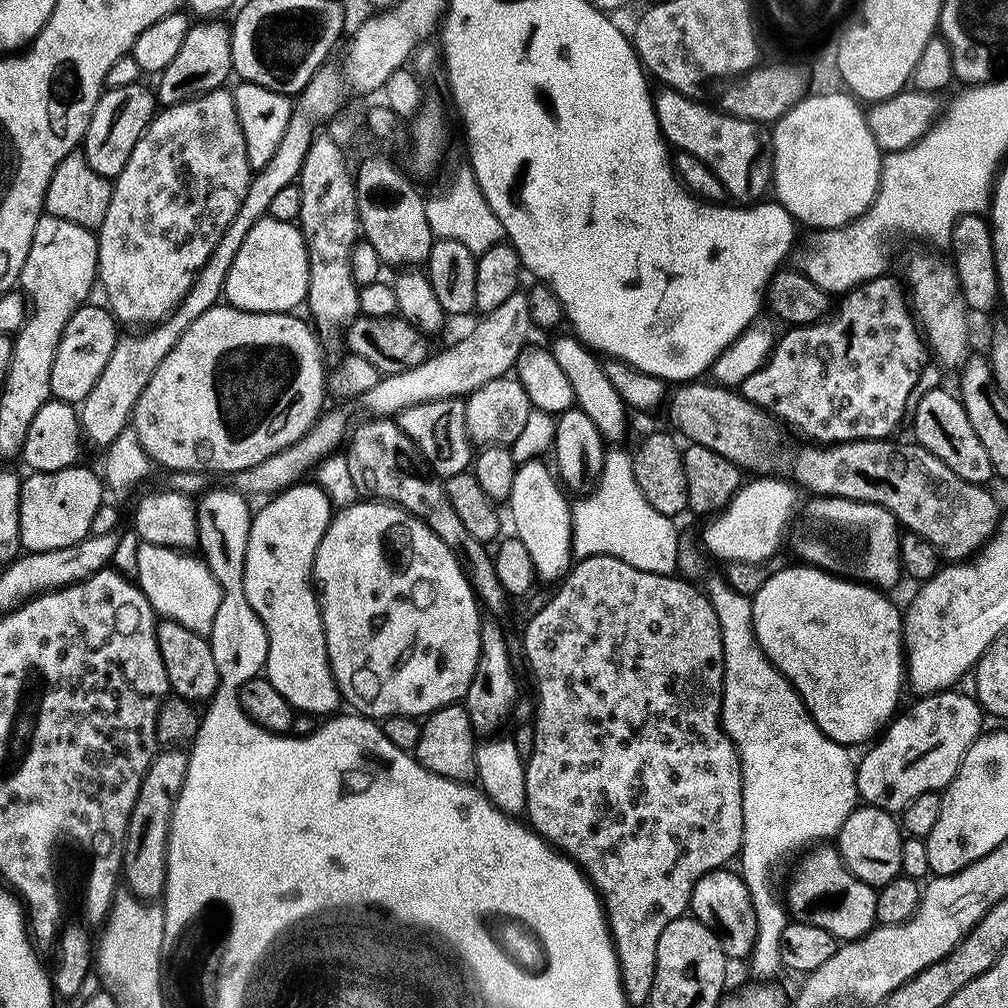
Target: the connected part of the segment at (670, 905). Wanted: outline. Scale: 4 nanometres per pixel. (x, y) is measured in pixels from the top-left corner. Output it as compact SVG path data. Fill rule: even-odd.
M592 556L577 559L568 569L566 575L559 581L556 593L533 614L524 628L524 656L528 659L528 668L532 671L532 684L536 687L536 721L532 724L532 753L527 753L524 761L524 773L526 774L526 813L527 823L533 832L537 832L543 840L547 840L557 852L564 853L572 860L588 878L588 883L596 889L596 894L604 905L604 914L608 921L608 931L612 934L612 945L616 947L616 960L620 964L620 981L624 984L624 994L628 998L629 1005L647 1005L650 998L650 990L654 986L654 970L658 958L658 938L662 938L662 930L670 926L679 916L689 911L692 903L692 888L702 878L702 874L712 872L716 868L722 868L732 863L739 857L740 848L744 844L744 819L742 818L742 774L740 773L740 755L736 744L724 732L724 726L720 722L720 707L724 701L724 651L722 650L722 634L718 626L718 614L714 614L714 606L708 601L707 595L700 592L692 584L679 580L679 575L663 576L658 573L647 573L646 570L635 569L629 562L614 556Z

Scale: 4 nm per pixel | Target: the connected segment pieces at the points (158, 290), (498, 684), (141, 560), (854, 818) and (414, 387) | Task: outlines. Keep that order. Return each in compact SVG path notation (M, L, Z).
M227 87L215 88L201 96L195 96L181 104L170 104L161 107L152 121L148 123L148 129L138 138L138 146L130 150L130 158L126 166L122 166L122 174L114 177L112 184L112 197L110 206L106 210L106 218L102 218L98 229L98 266L96 274L99 287L104 287L106 307L121 325L144 324L140 326L155 326L165 320L177 306L184 301L184 295L190 290L190 286L196 281L196 275L206 266L214 246L222 238L222 234L234 222L234 214L238 214L238 206L246 198L248 184L252 181L254 170L246 158L246 138L242 138L242 126L238 122L238 114L234 110L234 98Z
M492 614L480 621L480 653L478 666L474 666L474 678L463 698L464 709L470 714L472 729L478 734L496 734L512 712L512 699L516 696L516 672L512 669L512 658L508 654L508 642L504 630Z
M141 543L139 547L140 549L136 552L136 576L134 575L134 580L146 594L146 598L155 610L157 617L178 622L182 626L186 626L186 630L194 630L194 634L208 638L211 634L214 614L217 613L218 604L224 591L212 577L205 561L199 555L185 554L183 551L157 544Z
M858 806L850 814L850 818L842 822L839 832L834 837L834 844L840 850L844 865L859 880L873 886L883 886L901 875L902 846L905 839L905 833L893 813L881 808Z
M517 290L502 302L502 306L498 306L498 310L483 313L479 319L472 333L462 337L453 348L446 348L437 356L436 353L429 355L420 365L402 373L381 375L377 385L362 396L365 406L372 411L369 413L376 418L392 418L412 404L466 398L478 390L478 386L486 386L486 382L509 375L516 367L516 359L529 343L528 331L534 328L527 295Z

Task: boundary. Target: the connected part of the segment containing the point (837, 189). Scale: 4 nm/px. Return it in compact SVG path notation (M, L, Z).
M839 91L828 92L825 96L805 96L789 108L781 120L776 121L770 132L775 199L792 215L793 220L801 225L809 224L815 230L840 228L861 216L872 205L880 185L882 153L874 142L874 134L870 134L865 109L847 91Z

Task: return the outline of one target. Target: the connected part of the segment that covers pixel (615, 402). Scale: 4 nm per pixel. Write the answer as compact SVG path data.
M570 334L558 337L553 344L550 344L550 351L554 362L558 362L558 367L565 372L574 390L575 407L584 412L586 418L590 418L590 422L594 422L598 434L605 442L620 442L618 440L628 432L630 412L618 394L618 390L610 386L610 378L606 378L603 363L583 343Z

